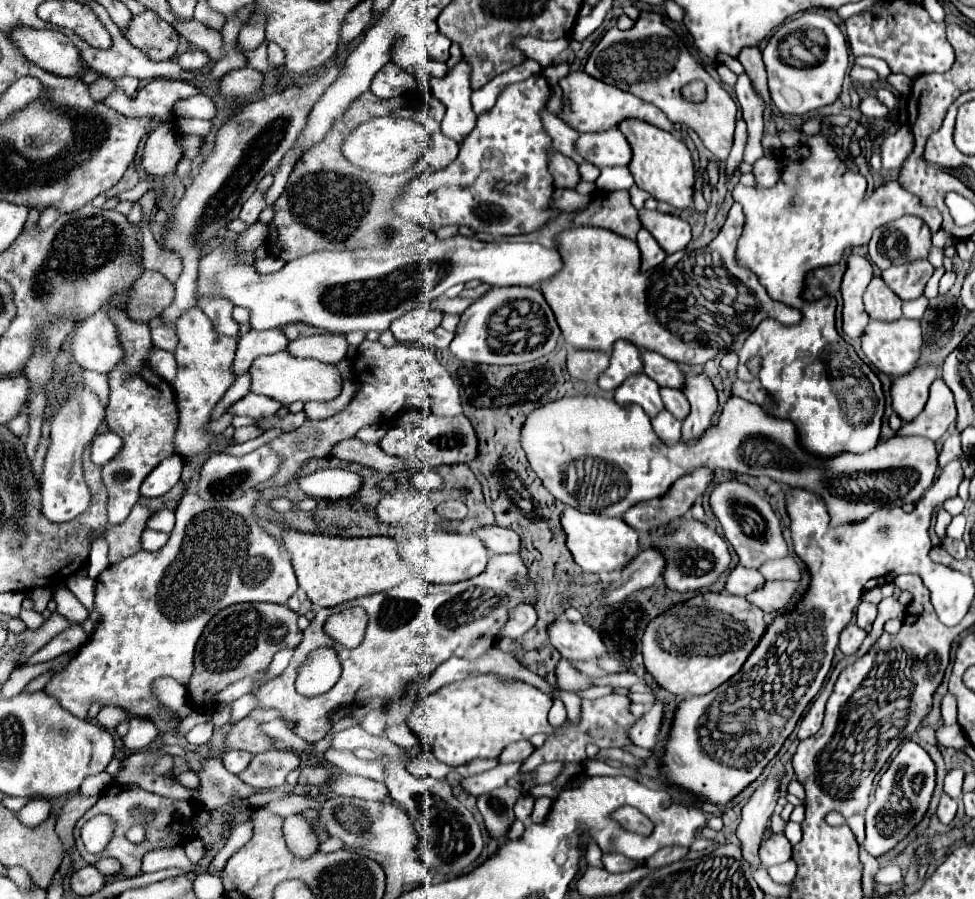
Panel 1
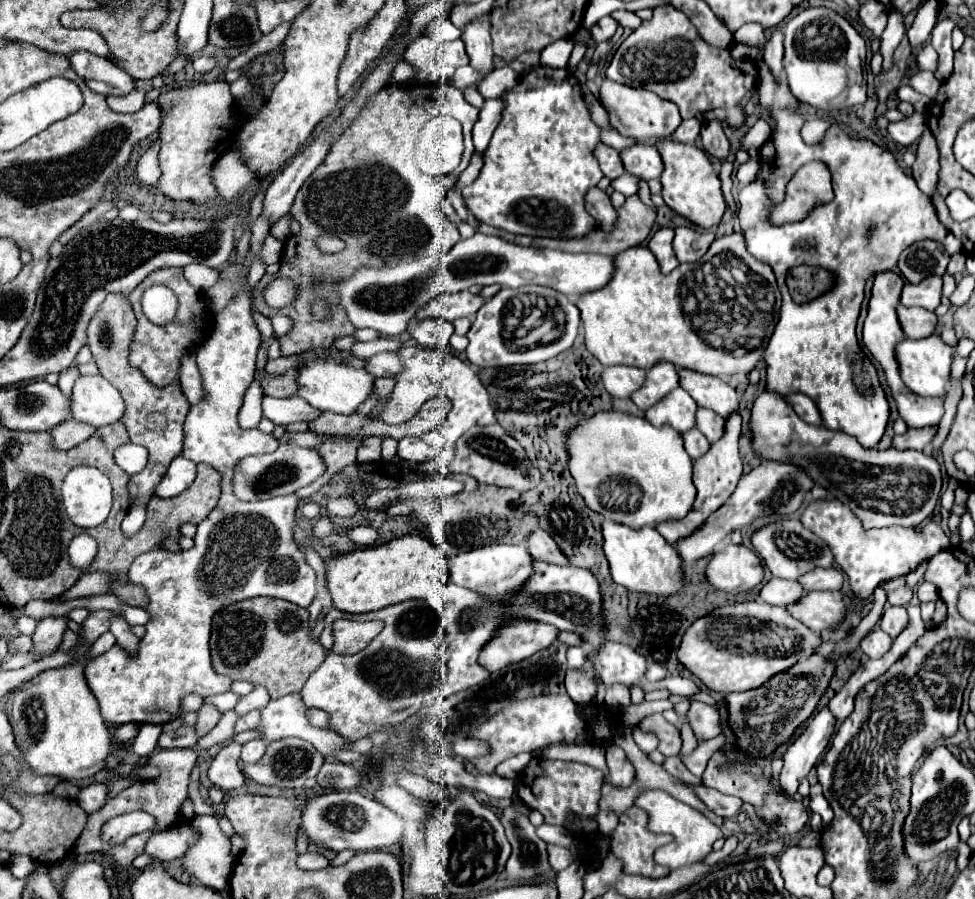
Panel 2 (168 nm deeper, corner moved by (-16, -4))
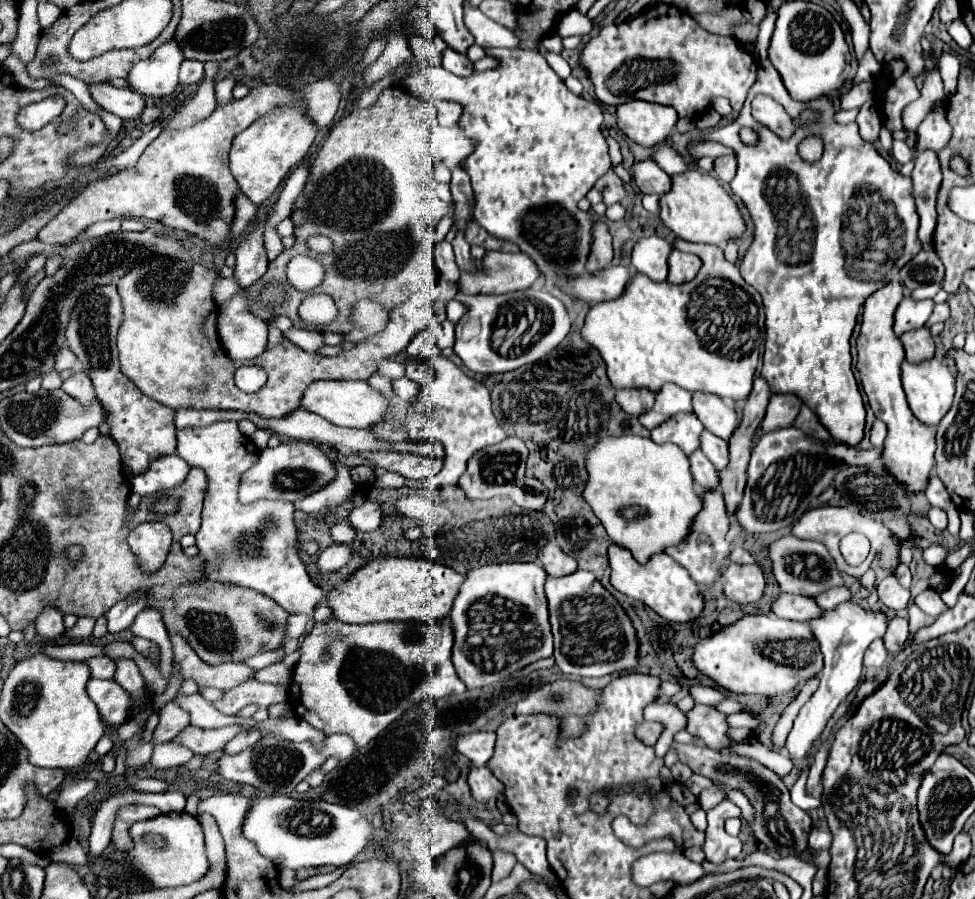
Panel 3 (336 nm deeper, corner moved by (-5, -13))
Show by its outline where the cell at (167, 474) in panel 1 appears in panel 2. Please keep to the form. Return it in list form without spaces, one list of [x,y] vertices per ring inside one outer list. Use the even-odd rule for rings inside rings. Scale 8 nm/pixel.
[[[178,455],[178,459],[170,463],[162,481],[156,485],[154,495],[158,497],[180,495],[184,489],[190,487],[194,477],[196,477],[196,463],[192,463],[190,459],[182,459],[182,455]]]

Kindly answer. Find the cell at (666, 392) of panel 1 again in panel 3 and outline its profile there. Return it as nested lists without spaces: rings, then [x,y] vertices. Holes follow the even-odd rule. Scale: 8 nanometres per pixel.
[[[705,430],[705,432],[701,432],[701,450],[709,458],[709,462],[713,466],[717,466],[717,470],[725,468],[727,454],[729,454],[725,440],[721,440],[719,436],[713,436],[709,430]]]

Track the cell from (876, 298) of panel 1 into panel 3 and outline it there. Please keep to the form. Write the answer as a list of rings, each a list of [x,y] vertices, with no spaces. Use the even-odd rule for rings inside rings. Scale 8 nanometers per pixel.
[[[925,326],[901,334],[899,340],[905,348],[905,358],[909,362],[921,362],[925,358],[935,356],[935,340],[933,340],[929,328],[925,328]]]

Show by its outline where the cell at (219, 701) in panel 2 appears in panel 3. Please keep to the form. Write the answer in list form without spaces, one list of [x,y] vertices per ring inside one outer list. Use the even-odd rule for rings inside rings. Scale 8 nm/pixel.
[[[167,702],[161,710],[159,710],[159,726],[153,732],[153,742],[155,744],[163,744],[169,742],[171,738],[175,738],[179,734],[181,728],[185,728],[189,724],[189,712],[185,712],[179,704],[175,702]]]

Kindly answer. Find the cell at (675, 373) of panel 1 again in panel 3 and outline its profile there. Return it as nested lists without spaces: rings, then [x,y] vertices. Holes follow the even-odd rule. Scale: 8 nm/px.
[[[693,392],[693,412],[697,414],[701,424],[705,424],[709,432],[713,432],[715,436],[723,440],[729,440],[729,436],[739,424],[737,414],[731,408],[731,404],[727,406],[721,398],[713,394]]]

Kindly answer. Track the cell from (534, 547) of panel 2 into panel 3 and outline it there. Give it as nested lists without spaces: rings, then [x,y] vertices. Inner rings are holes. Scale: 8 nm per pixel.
[[[553,540],[547,542],[539,550],[537,560],[543,564],[543,568],[545,568],[545,572],[549,576],[567,576],[567,574],[577,570],[577,562],[571,556],[565,556],[561,552],[561,548],[557,548],[557,544]]]

